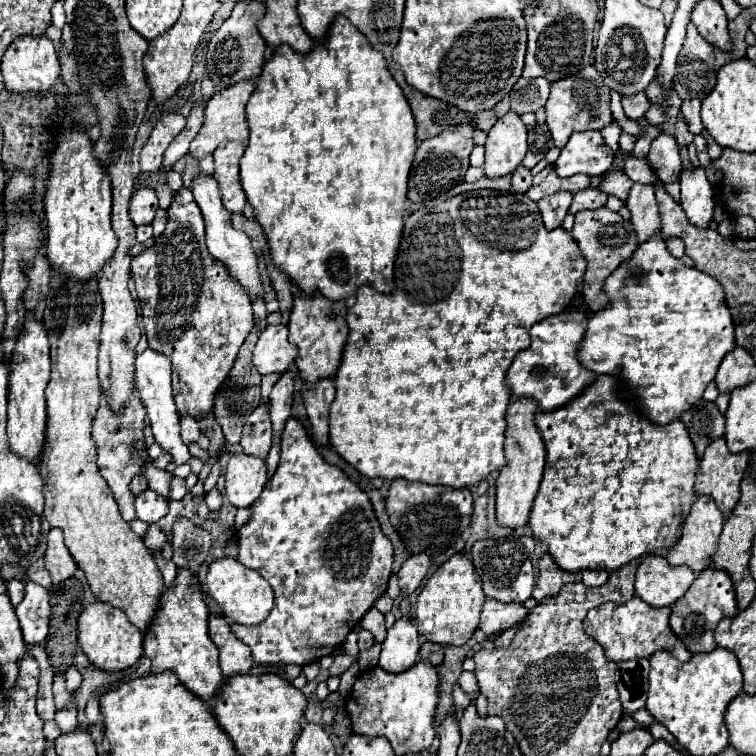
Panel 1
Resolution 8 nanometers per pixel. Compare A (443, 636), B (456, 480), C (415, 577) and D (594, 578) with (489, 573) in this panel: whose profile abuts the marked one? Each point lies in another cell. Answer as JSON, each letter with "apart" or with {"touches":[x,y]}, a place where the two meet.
{"A":{"touches":[478,575]},"B":"apart","C":"apart","D":"apart"}

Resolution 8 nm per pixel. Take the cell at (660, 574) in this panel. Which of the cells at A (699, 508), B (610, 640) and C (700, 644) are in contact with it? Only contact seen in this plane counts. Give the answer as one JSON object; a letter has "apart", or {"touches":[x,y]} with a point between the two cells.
{"A":{"touches":[680,565]},"B":{"touches":[650,604]},"C":{"touches":[684,594]}}

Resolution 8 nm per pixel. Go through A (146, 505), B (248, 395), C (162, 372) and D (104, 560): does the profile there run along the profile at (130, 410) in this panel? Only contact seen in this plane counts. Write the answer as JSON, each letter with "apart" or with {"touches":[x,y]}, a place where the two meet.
{"A":{"touches":[134,507]},"B":"apart","C":{"touches":[141,401]},"D":{"touches":[98,467]}}

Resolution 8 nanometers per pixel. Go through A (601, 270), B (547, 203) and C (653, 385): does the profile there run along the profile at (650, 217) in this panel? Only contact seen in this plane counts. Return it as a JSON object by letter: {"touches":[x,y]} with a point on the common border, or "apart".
{"A":{"touches":[635,231]},"B":"apart","C":{"touches":[650,237]}}

